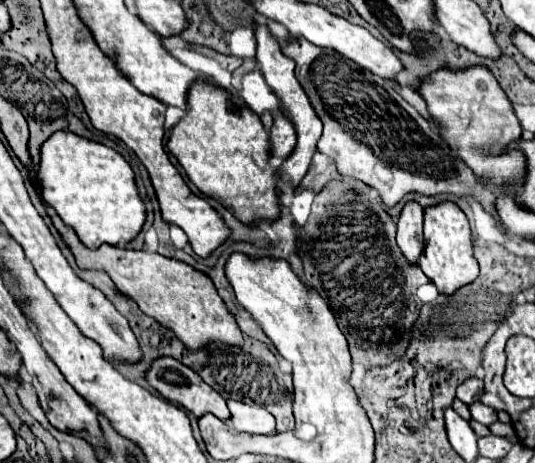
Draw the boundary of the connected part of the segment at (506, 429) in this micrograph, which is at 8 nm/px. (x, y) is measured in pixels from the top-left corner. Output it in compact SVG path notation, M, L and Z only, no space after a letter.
M500 421L494 422L492 425L489 426L490 431L498 436L507 437L513 445L519 442L514 428L511 424L502 423Z

